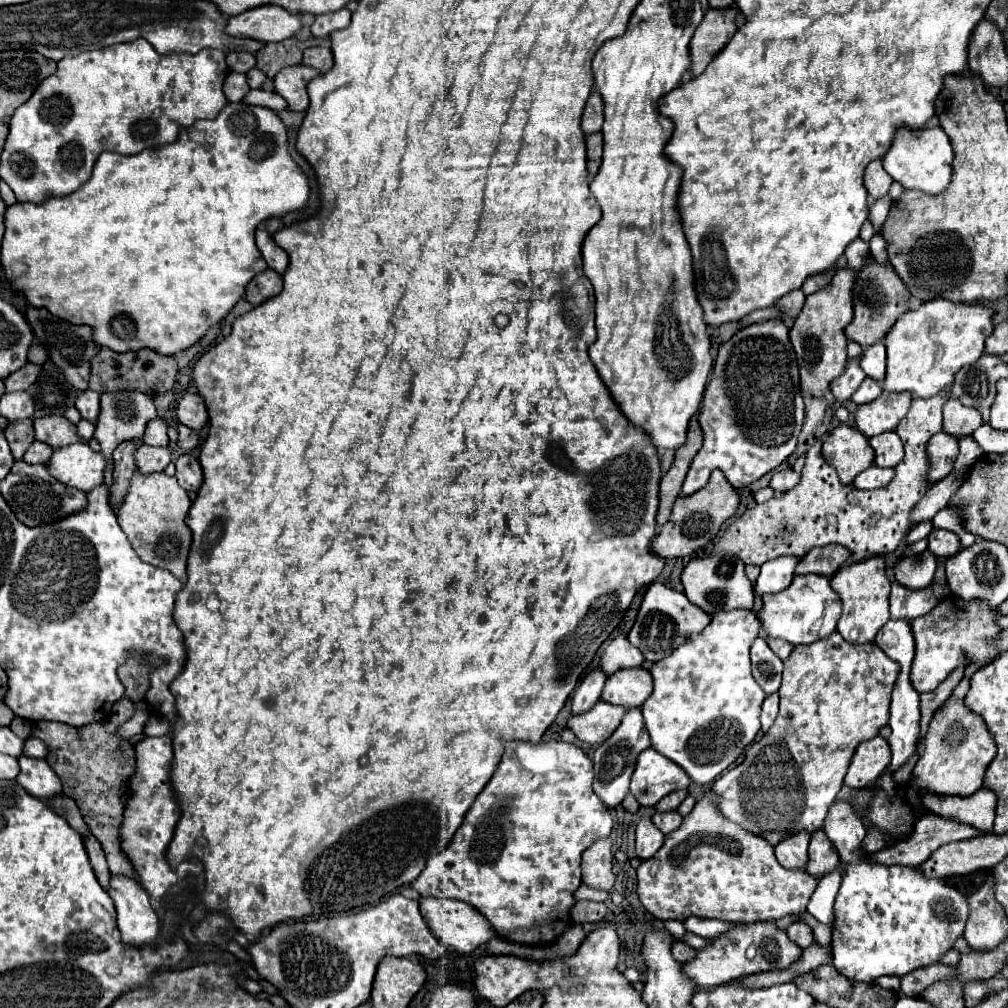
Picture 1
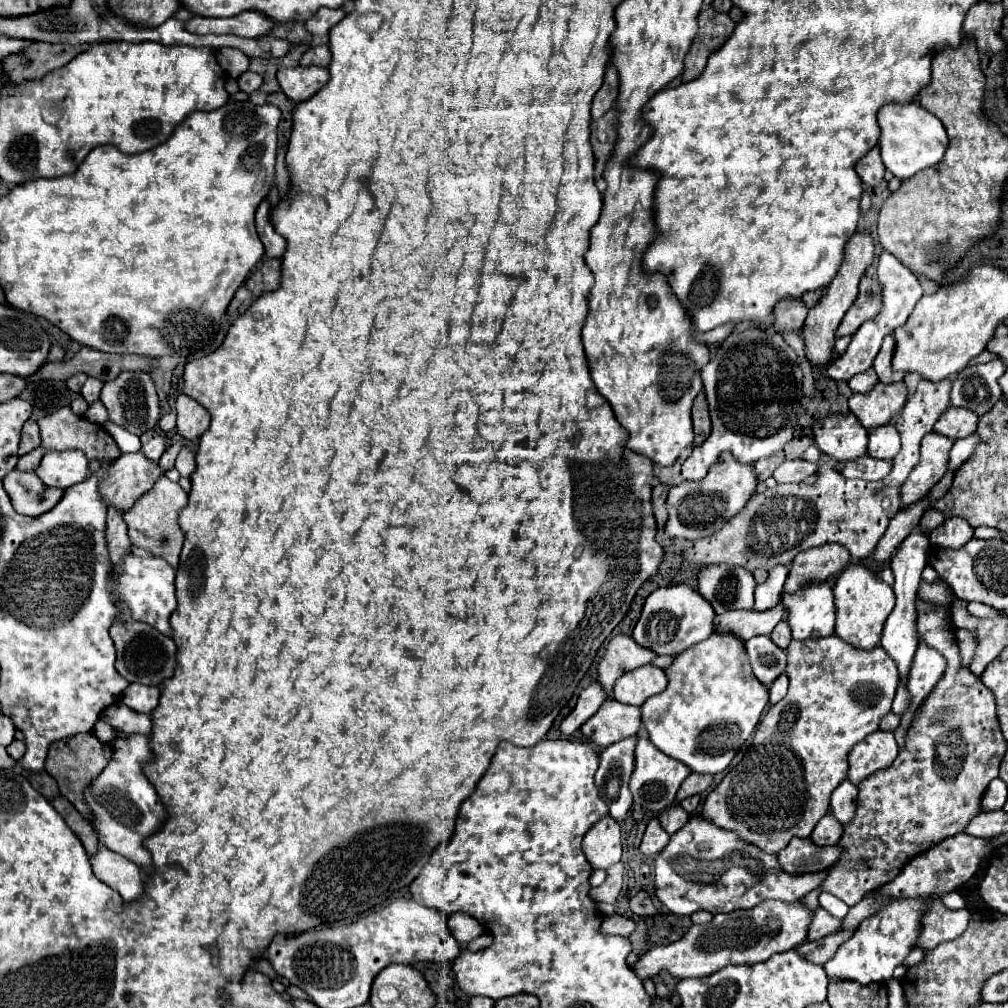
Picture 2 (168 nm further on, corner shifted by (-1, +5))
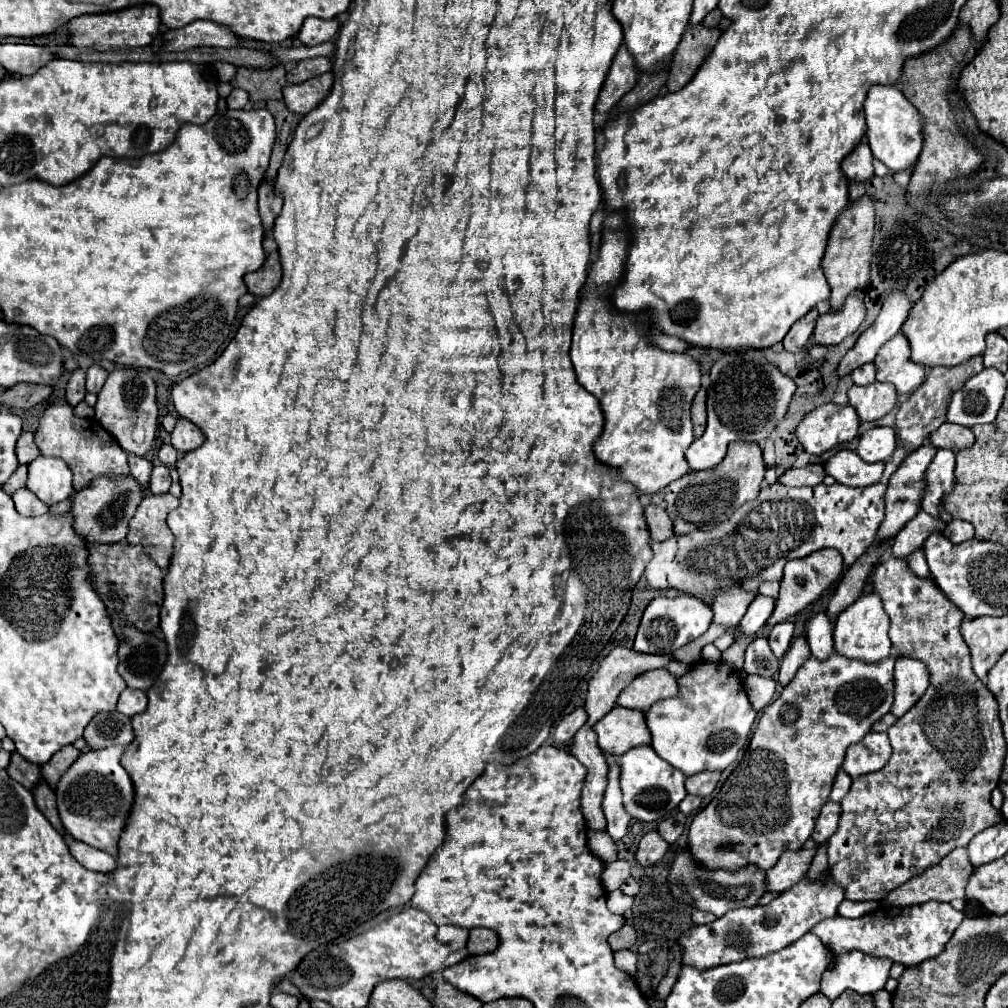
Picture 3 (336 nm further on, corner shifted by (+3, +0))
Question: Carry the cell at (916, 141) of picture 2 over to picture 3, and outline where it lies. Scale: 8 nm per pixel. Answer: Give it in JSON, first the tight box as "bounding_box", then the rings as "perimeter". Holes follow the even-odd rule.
{"bounding_box":[865,86,925,172],"perimeter":[[[873,86],[865,100],[867,118],[867,142],[877,160],[881,160],[889,170],[901,172],[911,168],[923,150],[925,134],[921,114],[909,104],[909,100],[895,86]]]}

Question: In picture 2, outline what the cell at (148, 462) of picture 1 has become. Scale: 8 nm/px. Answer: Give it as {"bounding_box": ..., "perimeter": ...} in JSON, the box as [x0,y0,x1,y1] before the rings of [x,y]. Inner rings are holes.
{"bounding_box":[101,451,161,513],"perimeter":[[[141,451],[123,453],[109,465],[105,477],[101,477],[101,499],[105,505],[117,505],[121,513],[133,507],[137,497],[145,495],[161,477],[157,463],[149,461]]]}

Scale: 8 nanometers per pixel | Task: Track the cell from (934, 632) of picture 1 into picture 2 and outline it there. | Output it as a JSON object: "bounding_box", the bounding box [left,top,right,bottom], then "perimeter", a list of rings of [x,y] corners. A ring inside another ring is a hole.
{"bounding_box":[894,643,945,749],"perimeter":[[[919,643],[907,675],[907,691],[911,695],[911,703],[907,713],[902,716],[899,727],[894,731],[900,749],[905,746],[907,729],[911,725],[917,707],[933,691],[937,681],[943,677],[943,671],[945,671],[945,657],[941,657],[941,653],[937,653],[935,649],[929,649],[929,645]]]}

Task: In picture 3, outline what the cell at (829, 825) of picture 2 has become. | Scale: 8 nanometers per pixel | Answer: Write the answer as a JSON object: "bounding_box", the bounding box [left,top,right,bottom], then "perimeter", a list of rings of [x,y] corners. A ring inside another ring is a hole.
{"bounding_box":[811,802,841,844],"perimeter":[[[827,802],[827,806],[821,810],[821,816],[819,816],[813,836],[811,836],[815,844],[827,842],[835,834],[837,826],[839,826],[839,814],[841,814],[841,806],[837,802]]]}

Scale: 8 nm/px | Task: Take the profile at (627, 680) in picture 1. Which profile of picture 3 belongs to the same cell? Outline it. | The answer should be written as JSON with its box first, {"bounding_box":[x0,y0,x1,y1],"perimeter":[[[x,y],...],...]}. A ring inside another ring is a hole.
{"bounding_box":[617,668,677,712],"perimeter":[[[665,668],[645,672],[637,676],[617,698],[617,704],[623,708],[633,708],[647,712],[653,702],[677,694],[677,678],[671,676]]]}

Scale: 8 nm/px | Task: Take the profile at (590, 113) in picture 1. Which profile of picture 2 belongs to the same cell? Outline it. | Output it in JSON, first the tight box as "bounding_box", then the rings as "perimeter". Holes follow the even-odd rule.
{"bounding_box":[591,63,619,119],"perimeter":[[[609,63],[607,65],[607,73],[605,73],[605,81],[603,87],[597,91],[597,95],[593,97],[593,107],[591,107],[591,117],[599,119],[605,111],[609,111],[613,107],[613,103],[617,101],[617,93],[619,93],[619,73],[617,69]]]}

